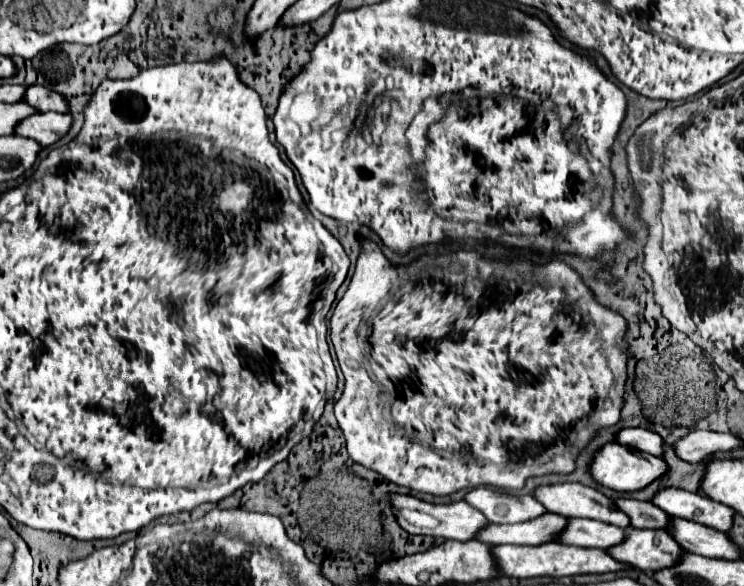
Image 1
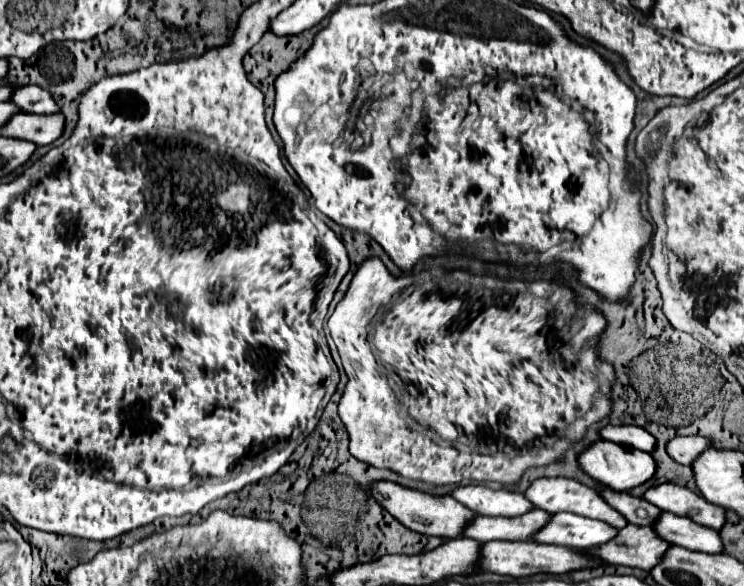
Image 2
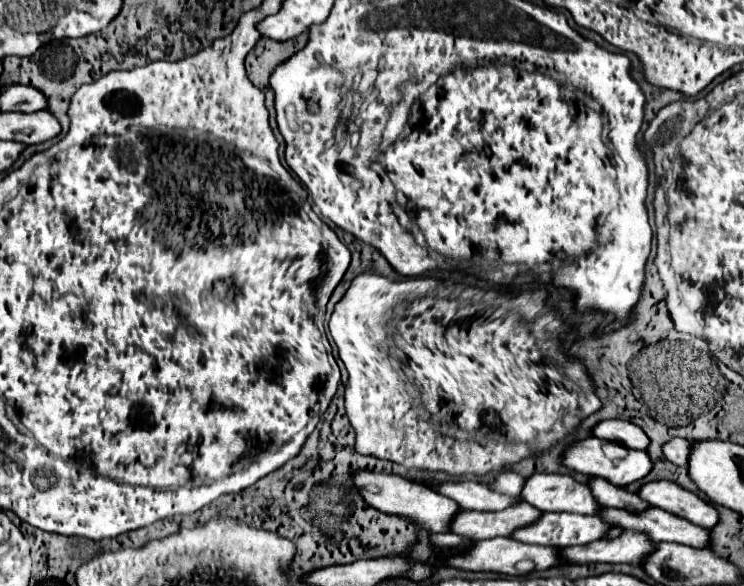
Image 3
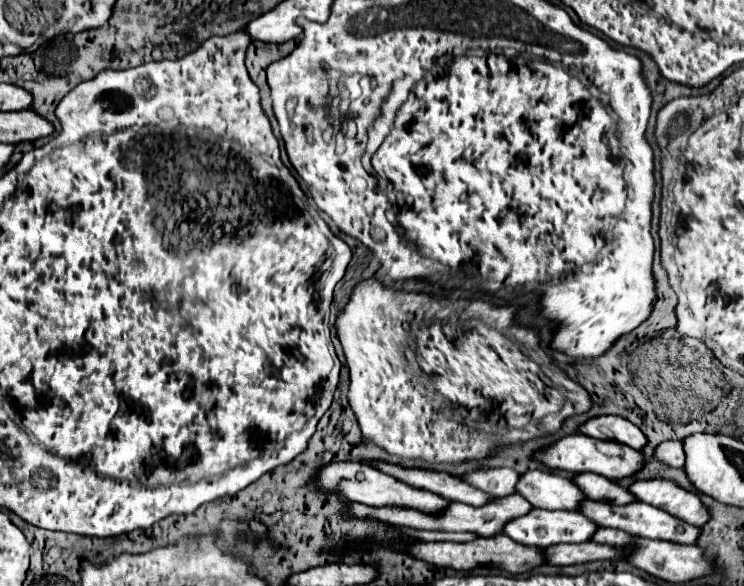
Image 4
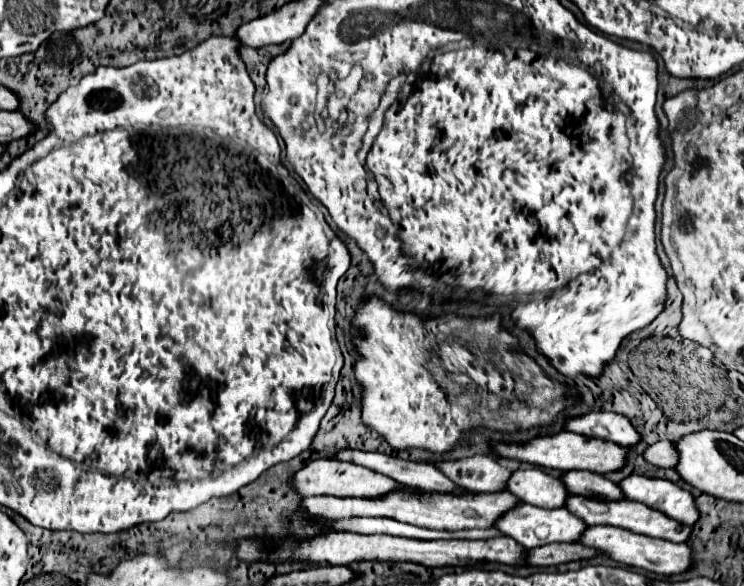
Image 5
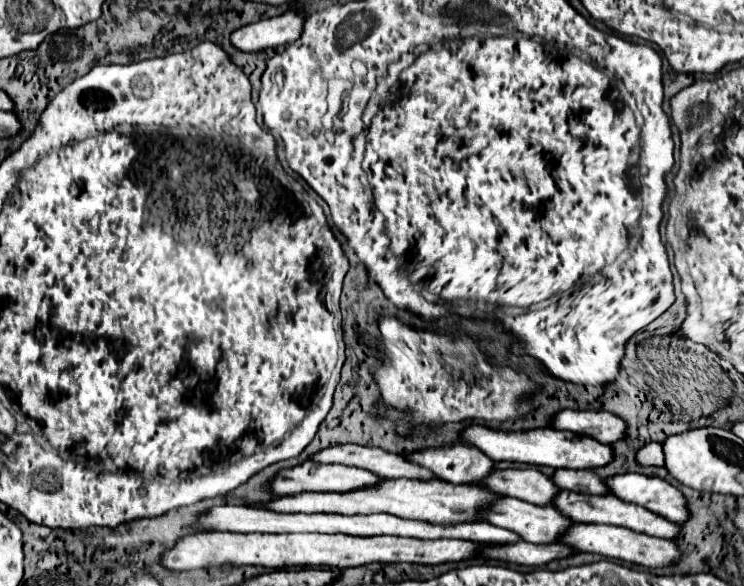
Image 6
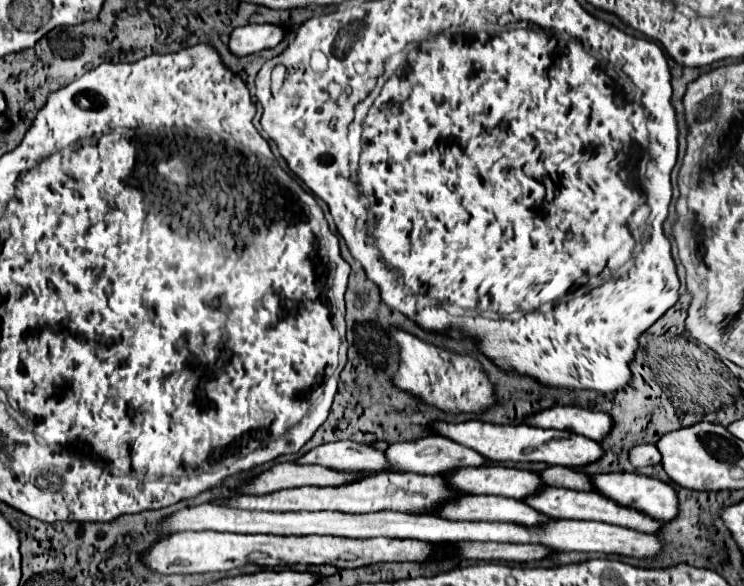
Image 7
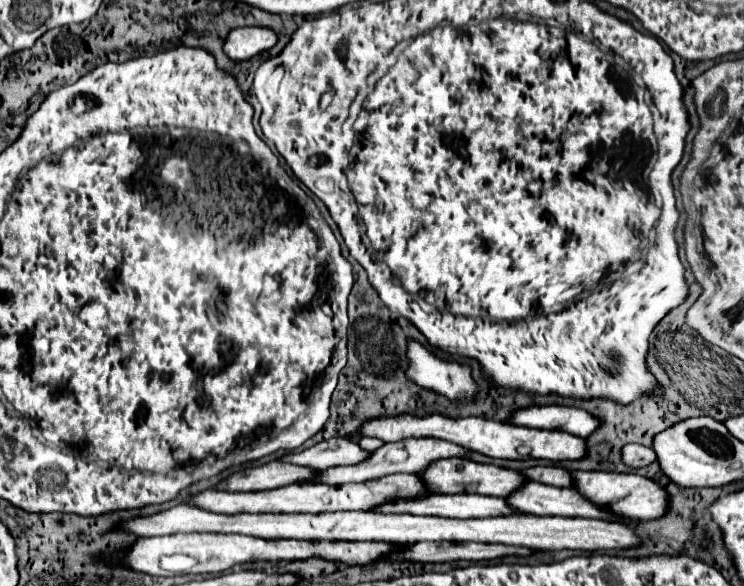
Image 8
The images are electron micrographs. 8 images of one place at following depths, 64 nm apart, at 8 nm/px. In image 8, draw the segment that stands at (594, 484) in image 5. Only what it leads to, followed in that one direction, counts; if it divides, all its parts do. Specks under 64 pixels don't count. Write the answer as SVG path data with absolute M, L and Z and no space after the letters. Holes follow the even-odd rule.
M534 466L528 470L522 470L524 476L528 476L534 482L542 482L542 484L550 484L550 486L560 486L560 488L568 488L572 486L572 476L566 468L560 466Z

